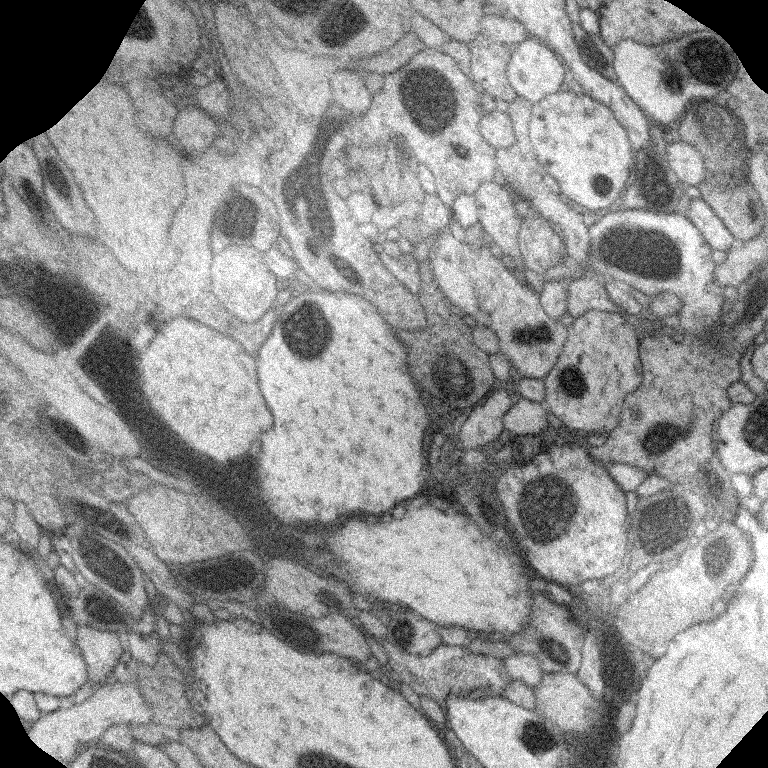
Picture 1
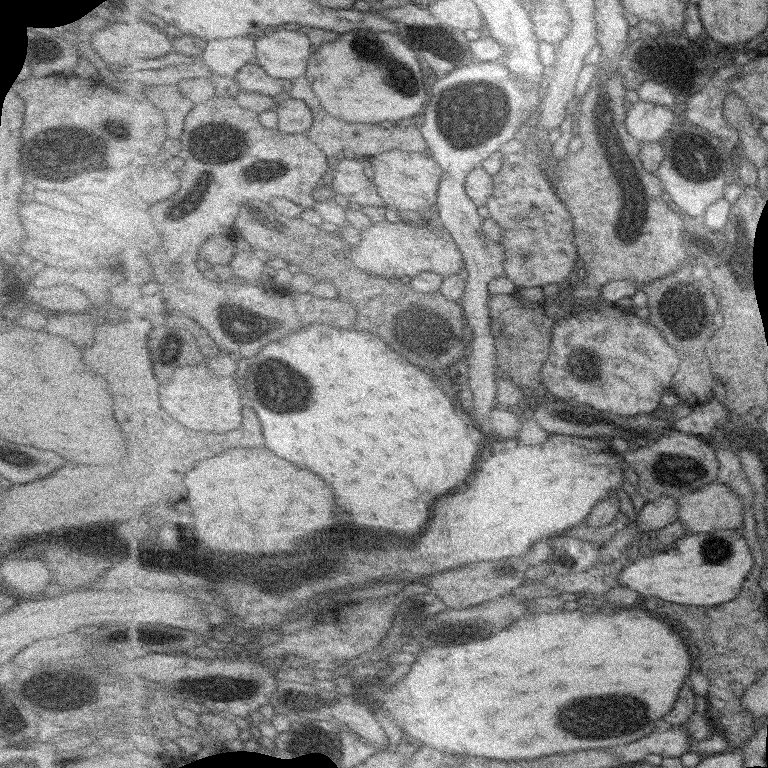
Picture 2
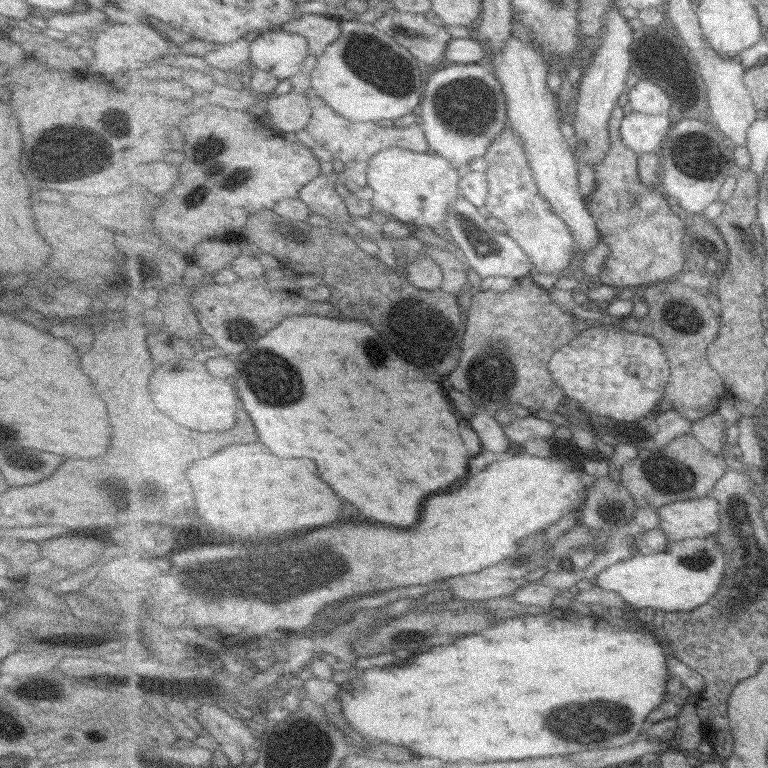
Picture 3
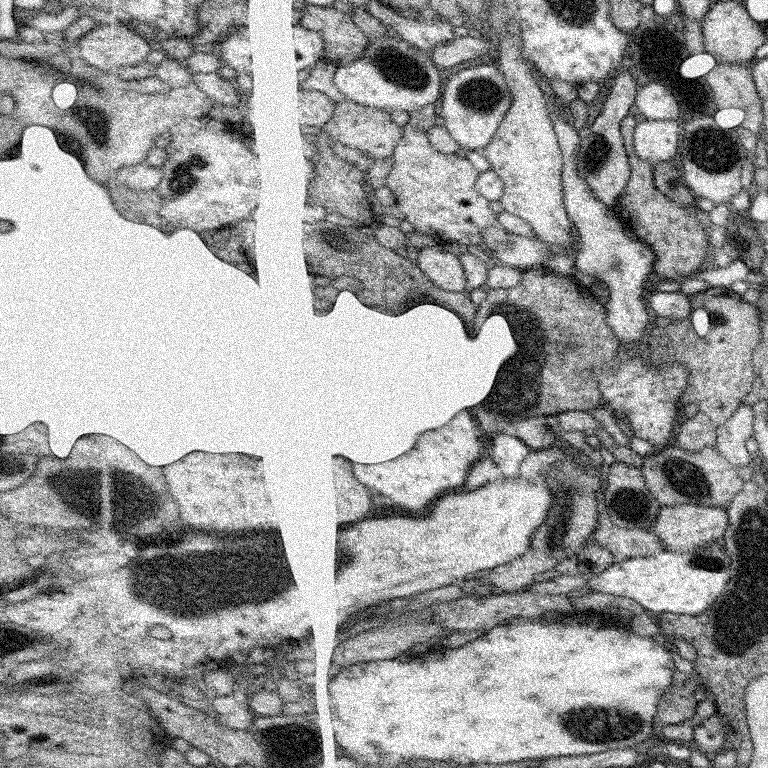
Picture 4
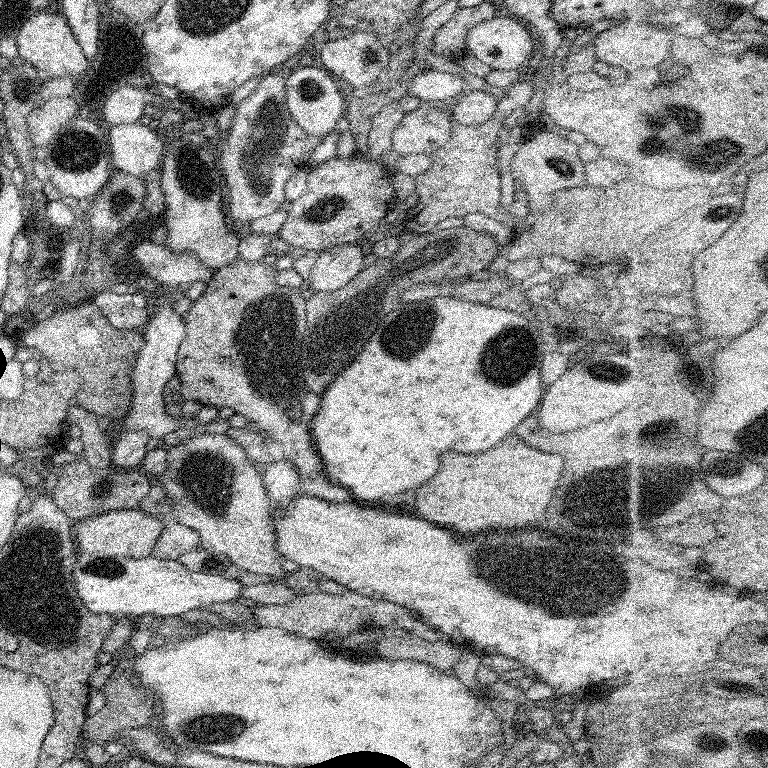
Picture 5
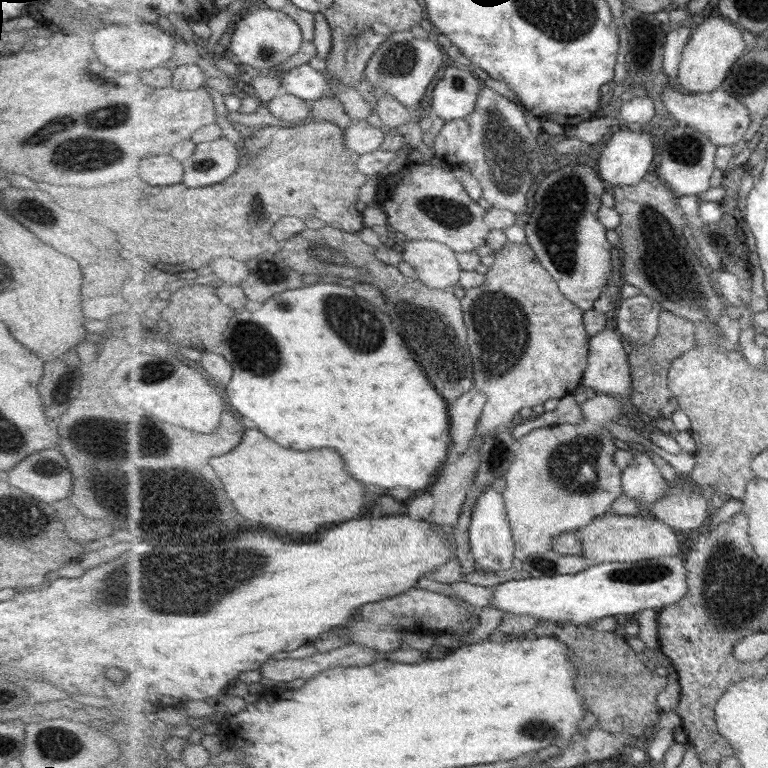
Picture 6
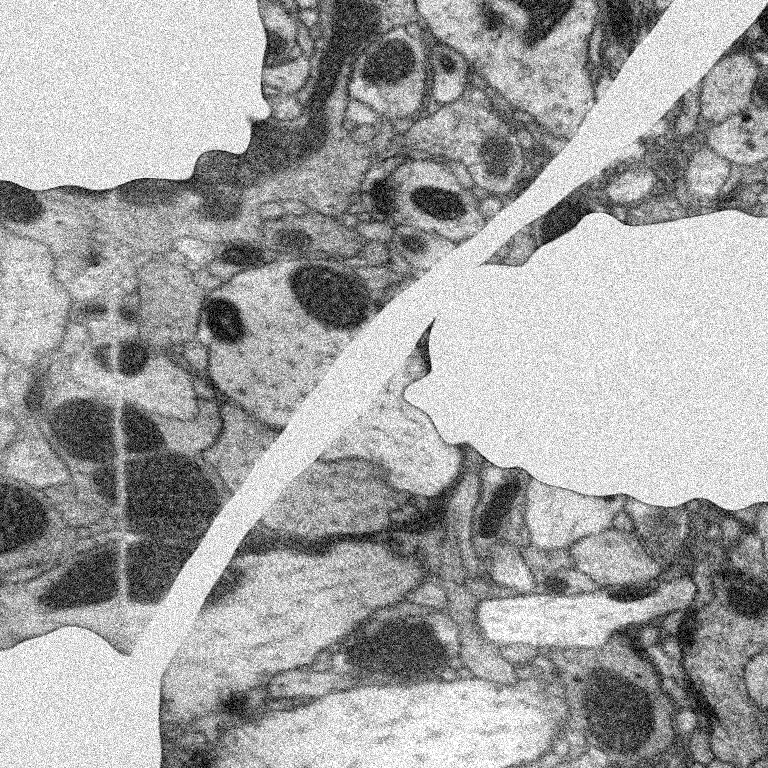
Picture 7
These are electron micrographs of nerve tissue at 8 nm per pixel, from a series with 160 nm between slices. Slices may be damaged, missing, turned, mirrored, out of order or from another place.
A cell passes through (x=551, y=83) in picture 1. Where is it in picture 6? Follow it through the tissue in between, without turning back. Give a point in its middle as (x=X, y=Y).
(x=264, y=39)

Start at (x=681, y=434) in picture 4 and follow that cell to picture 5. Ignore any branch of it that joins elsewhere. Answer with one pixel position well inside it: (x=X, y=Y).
(x=95, y=454)

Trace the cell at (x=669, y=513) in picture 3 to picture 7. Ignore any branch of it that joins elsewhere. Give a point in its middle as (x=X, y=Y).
(x=614, y=558)

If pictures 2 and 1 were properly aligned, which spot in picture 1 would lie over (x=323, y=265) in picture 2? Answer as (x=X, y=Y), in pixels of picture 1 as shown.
(x=419, y=255)

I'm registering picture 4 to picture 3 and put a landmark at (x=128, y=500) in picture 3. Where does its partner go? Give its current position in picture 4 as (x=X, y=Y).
(x=100, y=502)

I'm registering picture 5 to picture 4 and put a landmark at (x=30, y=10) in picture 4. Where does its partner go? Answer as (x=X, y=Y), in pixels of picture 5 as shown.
(x=717, y=9)

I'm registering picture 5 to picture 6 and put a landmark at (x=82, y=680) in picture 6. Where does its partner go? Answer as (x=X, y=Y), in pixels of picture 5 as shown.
(x=685, y=680)

